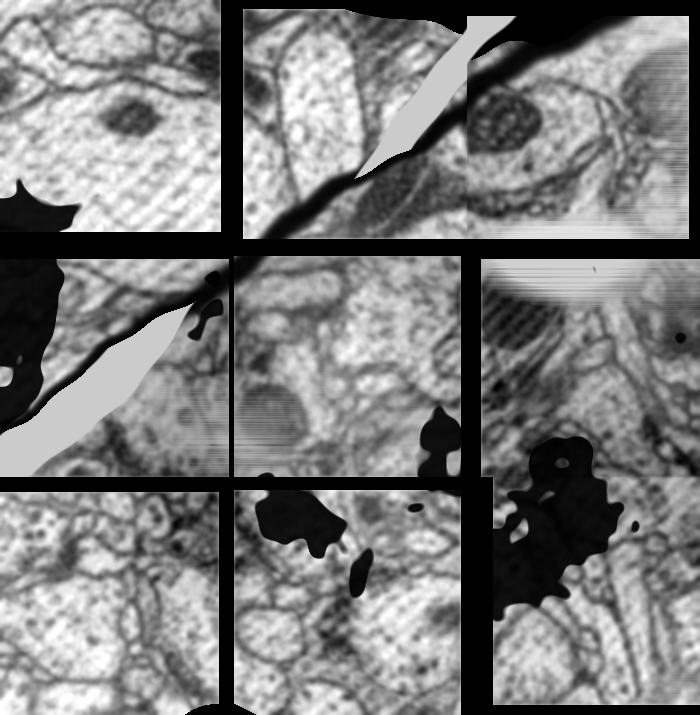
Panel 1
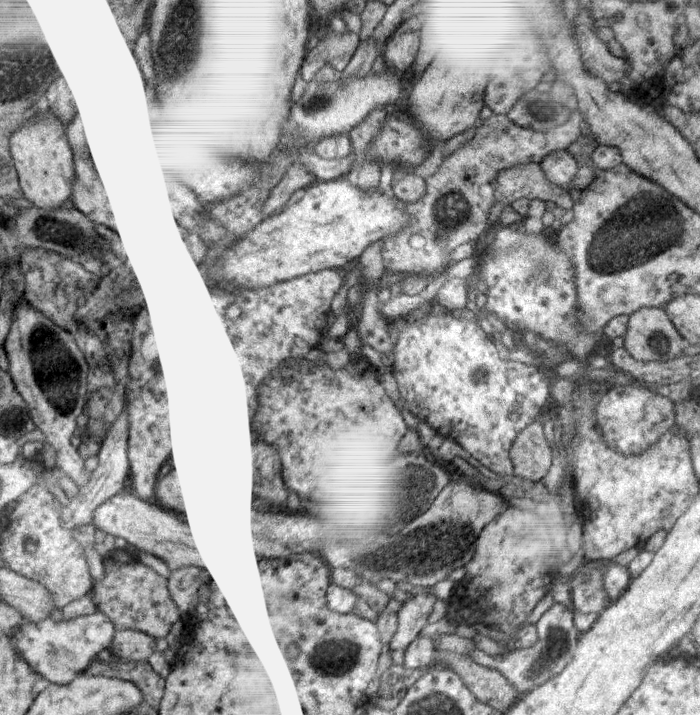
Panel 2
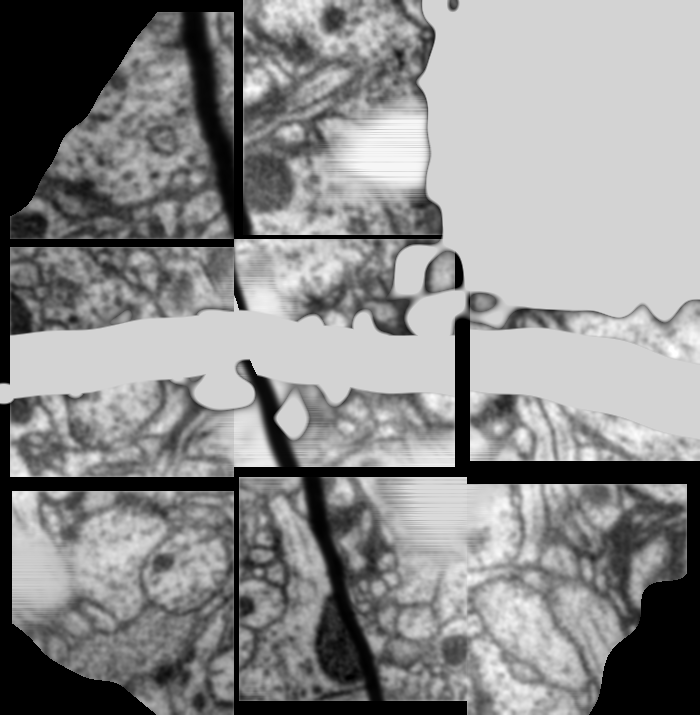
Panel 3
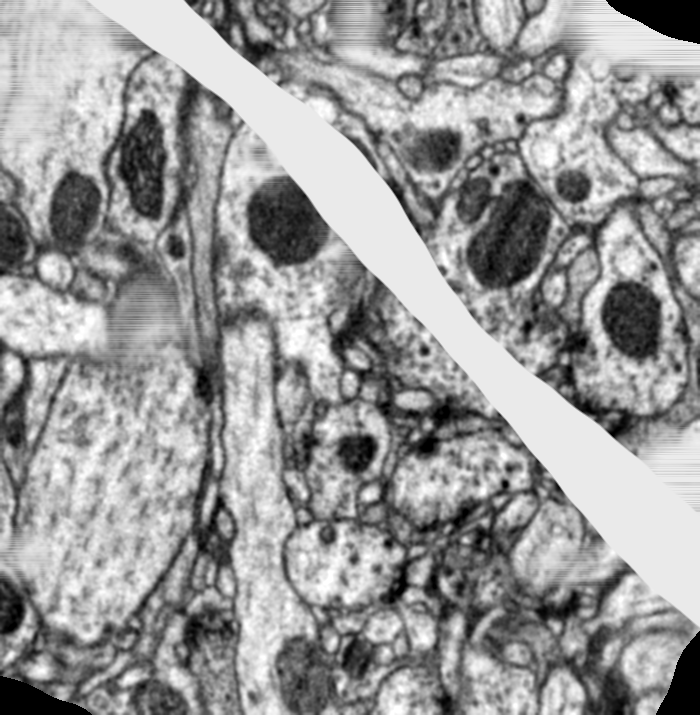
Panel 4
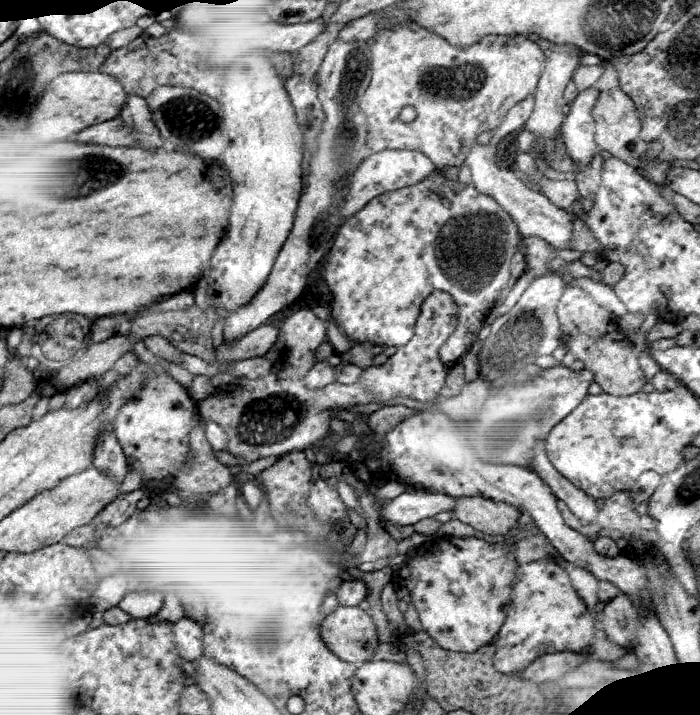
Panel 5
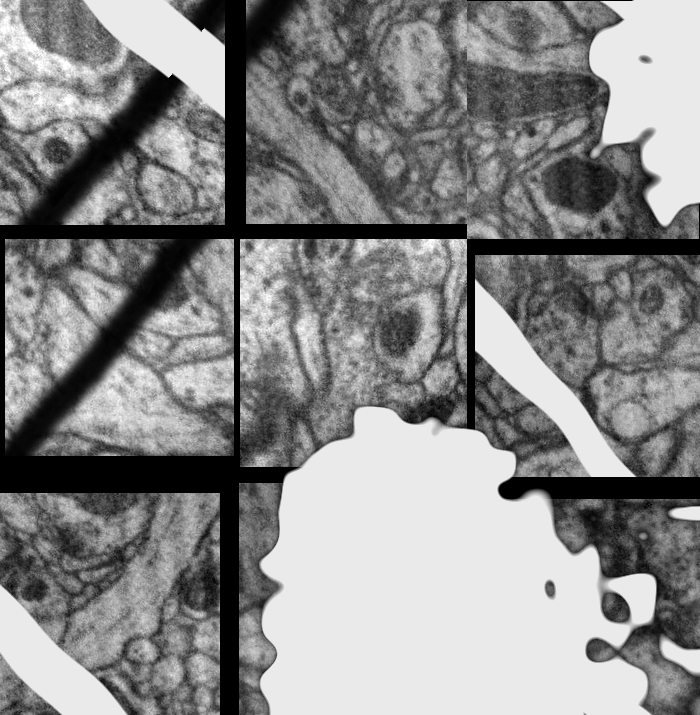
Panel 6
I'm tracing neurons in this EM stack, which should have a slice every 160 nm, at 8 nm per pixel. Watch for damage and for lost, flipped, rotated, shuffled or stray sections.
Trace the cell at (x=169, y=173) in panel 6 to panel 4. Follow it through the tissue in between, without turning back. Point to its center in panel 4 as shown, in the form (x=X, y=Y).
(x=584, y=270)

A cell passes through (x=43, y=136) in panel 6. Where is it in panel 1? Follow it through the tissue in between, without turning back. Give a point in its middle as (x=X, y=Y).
(x=274, y=635)

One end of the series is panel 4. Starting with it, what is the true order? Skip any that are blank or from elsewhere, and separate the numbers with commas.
4, 1, 5, 3, 2, 6

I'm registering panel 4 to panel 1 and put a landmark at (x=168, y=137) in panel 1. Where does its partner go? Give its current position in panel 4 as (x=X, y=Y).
(x=76, y=471)

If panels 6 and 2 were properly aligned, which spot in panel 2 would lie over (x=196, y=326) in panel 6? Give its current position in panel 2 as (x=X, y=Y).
(x=284, y=128)

